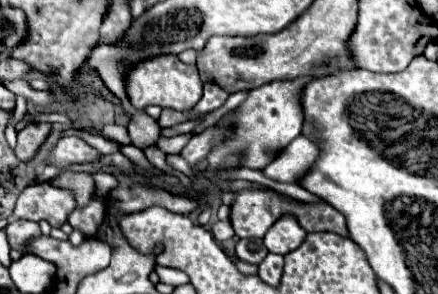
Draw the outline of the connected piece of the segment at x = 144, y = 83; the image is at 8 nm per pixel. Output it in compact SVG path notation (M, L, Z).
M176 56L152 58L150 62L140 62L136 70L130 70L128 78L128 94L134 108L144 110L148 106L172 108L178 112L192 110L202 98L202 80L198 76L198 68L180 62Z

